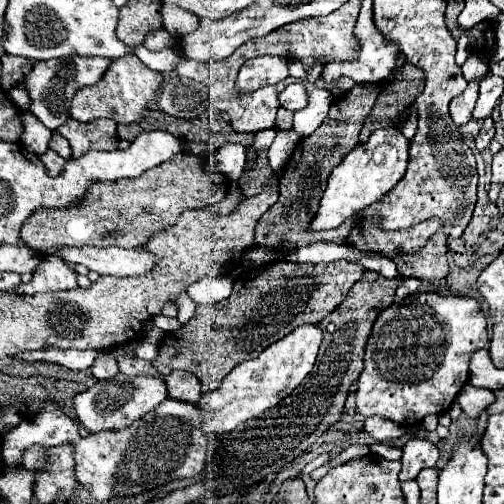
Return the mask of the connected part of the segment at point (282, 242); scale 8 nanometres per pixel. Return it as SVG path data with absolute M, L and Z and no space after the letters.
M355 84L343 98L337 98L333 102L319 130L297 144L293 158L283 168L285 174L281 178L281 190L279 190L281 196L277 204L271 206L271 210L265 212L255 226L257 246L267 246L273 250L293 250L301 246L311 246L315 242L333 242L333 244L347 242L347 236L355 224L353 218L349 222L343 222L339 228L325 230L325 232L309 232L309 222L313 222L313 214L317 212L317 206L325 192L331 170L343 160L347 152L351 152L359 144L359 130L363 128L363 122L367 114L371 112L379 90L381 90L381 84Z

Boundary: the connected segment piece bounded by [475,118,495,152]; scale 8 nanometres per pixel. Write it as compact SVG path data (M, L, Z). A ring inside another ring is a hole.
M485 118L485 122L483 122L483 128L481 128L481 132L479 132L479 136L477 136L477 150L479 152L483 152L485 150L485 146L493 140L493 136L495 136L495 124L493 124L493 120L491 118Z

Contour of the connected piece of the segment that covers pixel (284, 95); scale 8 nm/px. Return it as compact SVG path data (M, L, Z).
M295 82L295 84L289 84L281 94L279 94L279 102L283 108L291 110L291 112L297 112L301 108L307 106L307 92L305 92L305 86Z

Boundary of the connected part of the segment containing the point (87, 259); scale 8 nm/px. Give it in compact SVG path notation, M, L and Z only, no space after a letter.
M57 246L55 256L67 264L83 264L97 274L139 276L155 266L155 256L143 248L93 248L93 246Z

